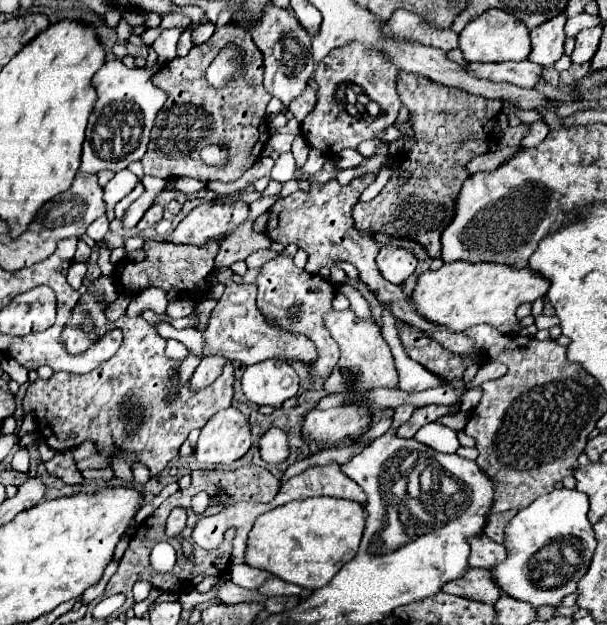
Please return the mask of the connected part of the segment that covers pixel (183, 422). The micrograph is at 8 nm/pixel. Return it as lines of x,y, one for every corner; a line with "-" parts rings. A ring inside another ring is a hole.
103,275
93,280
92,284
102,294
101,300
96,302
95,294
89,290
81,296
69,314
69,324
61,332
63,344
70,354
81,354
95,338
113,328
121,328
121,348
93,372
57,372
47,380
37,378
25,392
23,412
37,420
39,434
57,452
75,448
85,440
93,440
101,446
103,454
111,456
111,452
119,448
125,452
125,460
129,464
137,458
149,466
151,476
155,476
169,464
169,460
179,454
179,448
191,430
201,428
215,412
231,406
235,366
233,360
227,360
221,376
211,386
193,394
187,382
177,391
177,398
165,400
167,392
175,390
173,384
177,382
177,376
172,375
177,375
179,366
179,361
165,356
165,338
161,338
155,328
141,316
121,316
117,322
108,322
104,311
119,296
120,286
113,277
-
85,314
91,314
95,326
93,332
85,333
79,328

